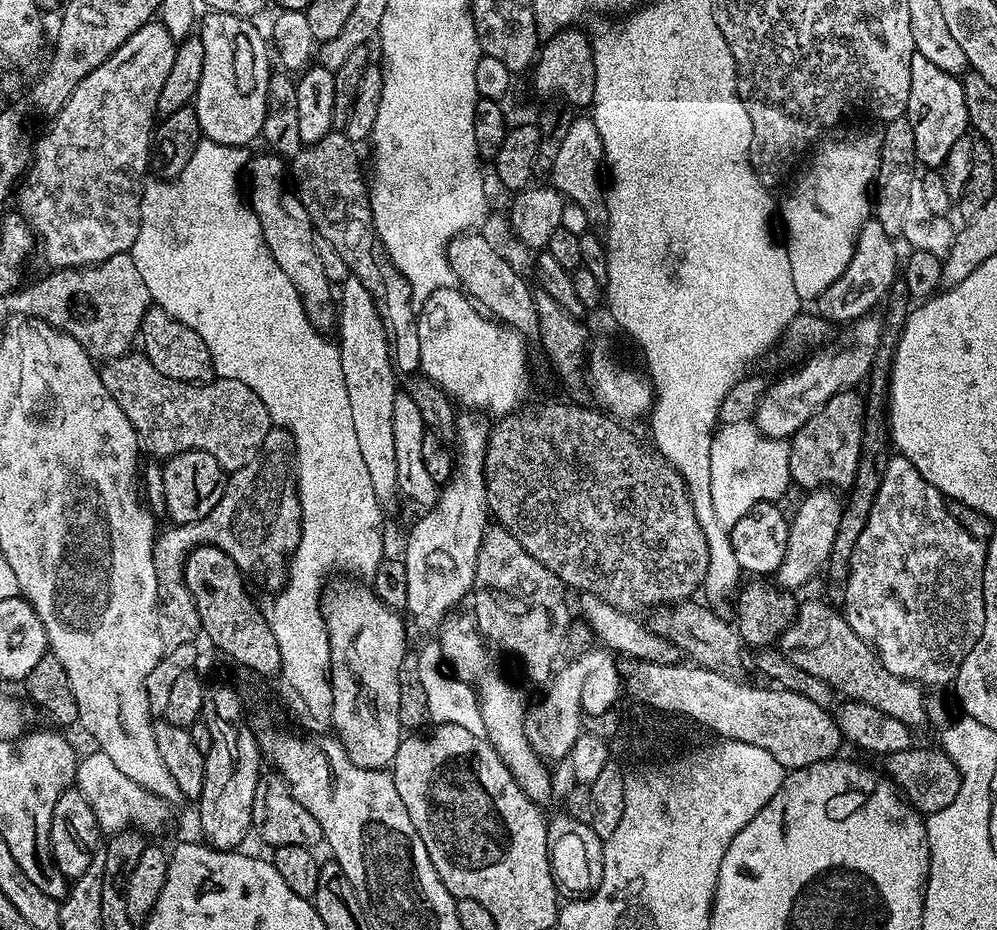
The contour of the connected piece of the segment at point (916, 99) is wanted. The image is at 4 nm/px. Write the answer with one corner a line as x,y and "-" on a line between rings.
920,52
914,53
910,62
910,98
906,115
910,126
914,126
917,161
928,170
943,169
946,154
950,154
954,142
965,139
970,128
961,77
938,70
938,66
922,58

